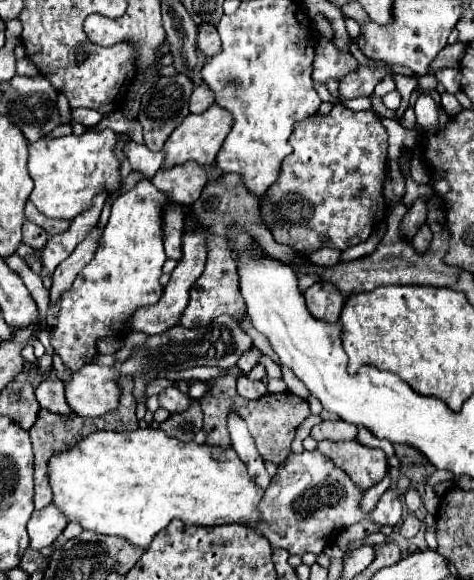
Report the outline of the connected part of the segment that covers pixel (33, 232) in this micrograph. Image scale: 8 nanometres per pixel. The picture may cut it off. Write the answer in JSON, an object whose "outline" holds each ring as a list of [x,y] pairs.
{"outline":[[[29,220],[23,224],[23,242],[29,244],[35,252],[39,252],[47,244],[47,238],[49,238],[47,232],[43,228],[39,228],[37,224],[33,224]]]}

